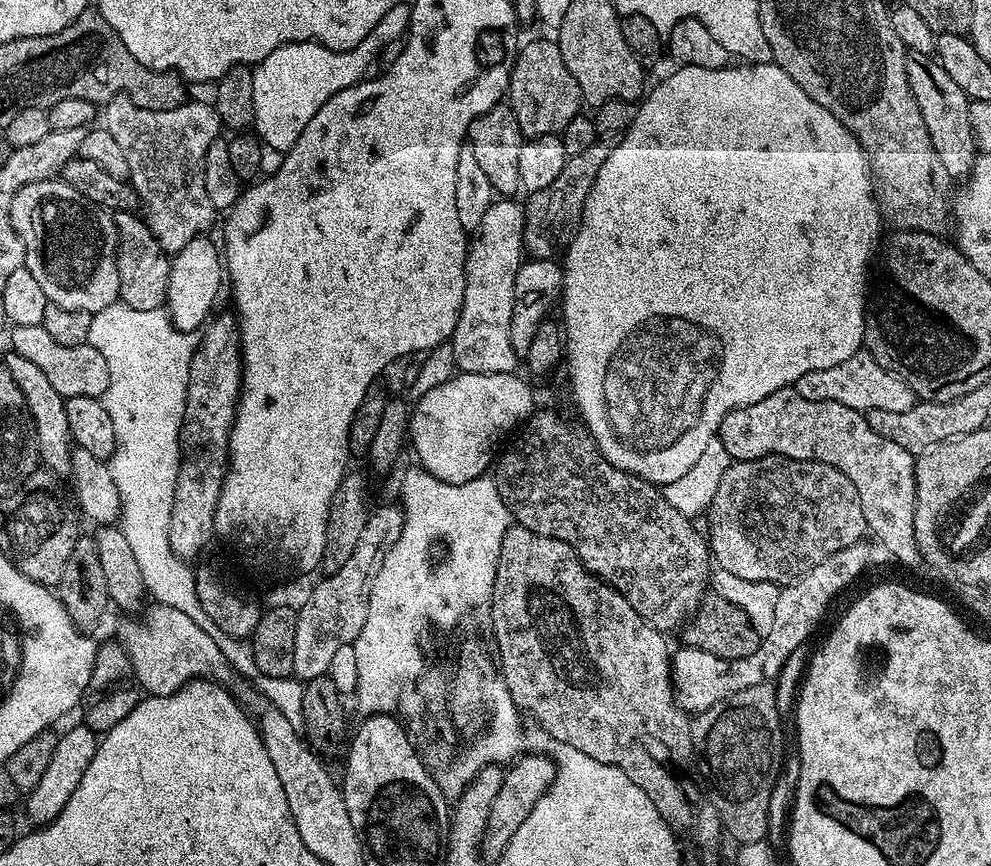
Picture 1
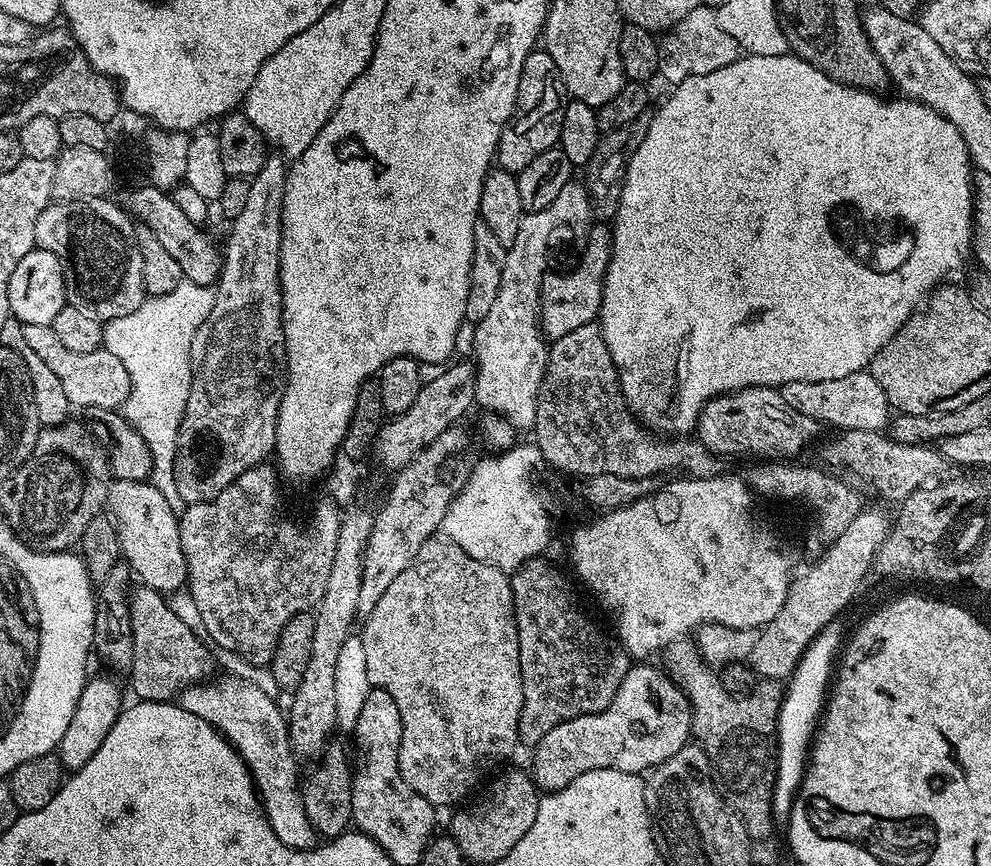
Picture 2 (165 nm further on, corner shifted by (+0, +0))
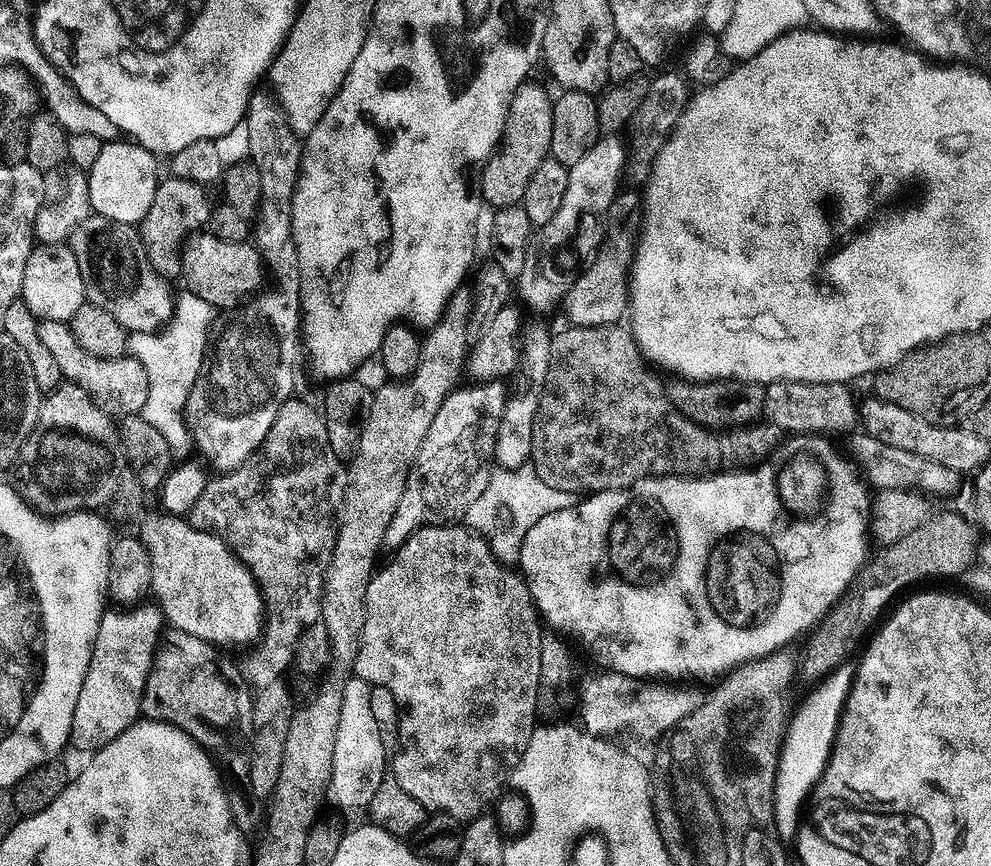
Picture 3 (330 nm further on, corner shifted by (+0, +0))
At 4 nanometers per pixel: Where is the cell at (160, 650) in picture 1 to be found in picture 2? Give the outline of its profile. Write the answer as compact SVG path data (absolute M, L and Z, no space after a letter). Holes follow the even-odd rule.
M240 676L216 679L181 688L178 697L180 708L215 724L217 730L231 742L256 783L256 794L264 805L264 817L270 822L270 830L278 834L282 843L291 848L312 848L318 835L304 809L302 780L296 777L298 757L288 737L285 713L272 701L271 694L252 680L243 680Z

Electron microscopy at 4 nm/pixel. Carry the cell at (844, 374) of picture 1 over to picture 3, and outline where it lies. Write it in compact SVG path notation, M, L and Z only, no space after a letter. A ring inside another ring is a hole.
M779 380L767 385L764 392L762 416L773 429L781 428L784 434L833 434L844 432L854 422L854 400L848 397L849 389L843 384L811 384Z

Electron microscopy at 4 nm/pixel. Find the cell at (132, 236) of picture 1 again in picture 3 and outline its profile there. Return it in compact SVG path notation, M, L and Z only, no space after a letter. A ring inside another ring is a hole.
M169 175L161 179L154 194L154 202L150 205L138 231L146 246L146 254L150 258L150 266L159 276L165 278L179 277L180 267L184 261L182 255L190 234L196 234L207 225L212 216L213 201L208 201L205 185L186 182L182 178Z

